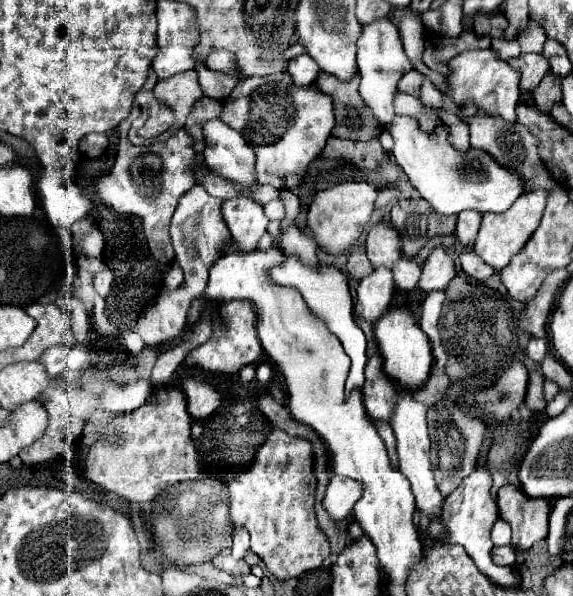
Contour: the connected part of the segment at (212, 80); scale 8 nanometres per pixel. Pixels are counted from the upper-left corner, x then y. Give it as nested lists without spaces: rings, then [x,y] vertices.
[[[205,64],[203,68],[197,68],[197,74],[199,74],[203,94],[215,100],[225,100],[239,82],[239,78],[231,78],[231,74],[225,72],[213,72]]]

